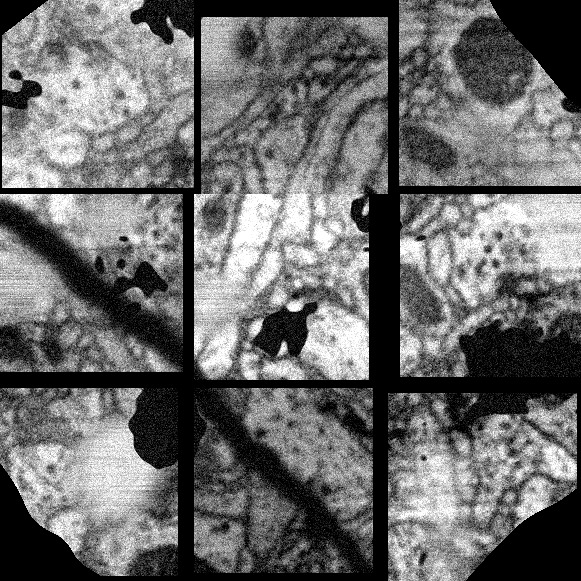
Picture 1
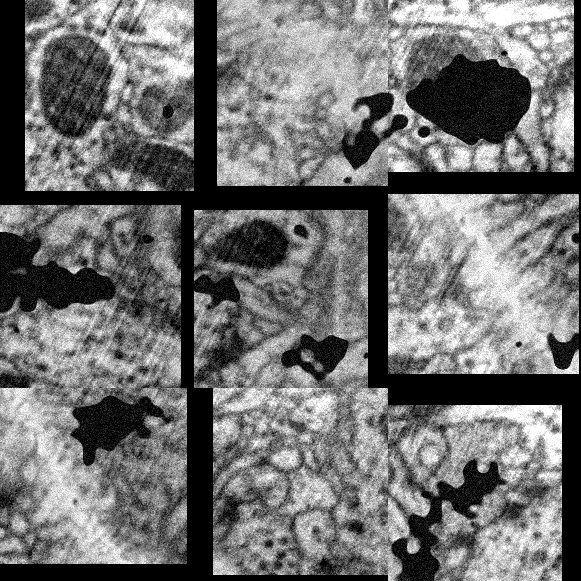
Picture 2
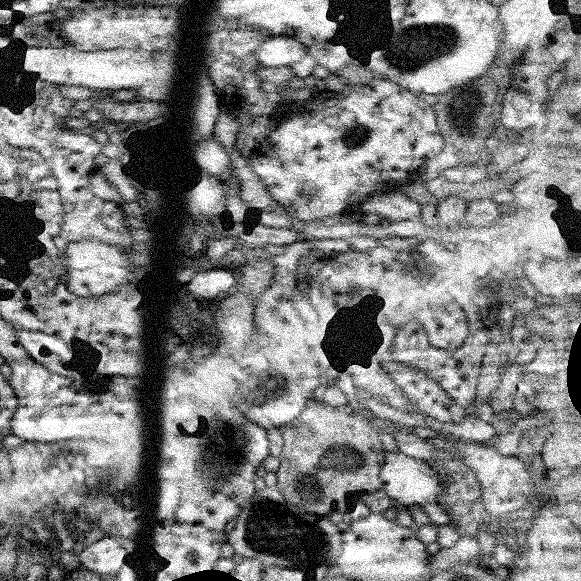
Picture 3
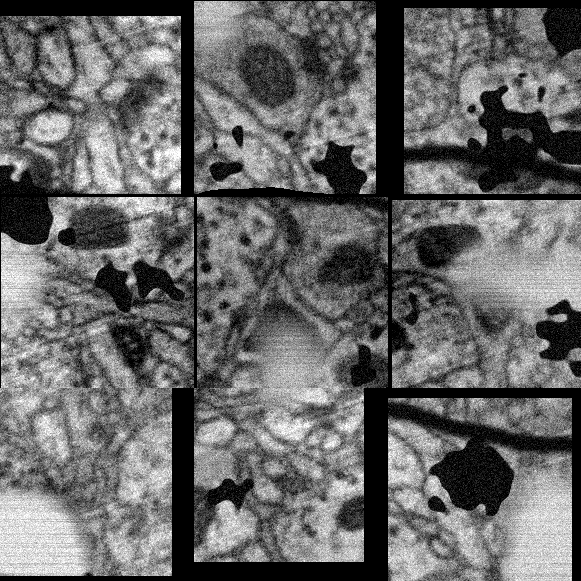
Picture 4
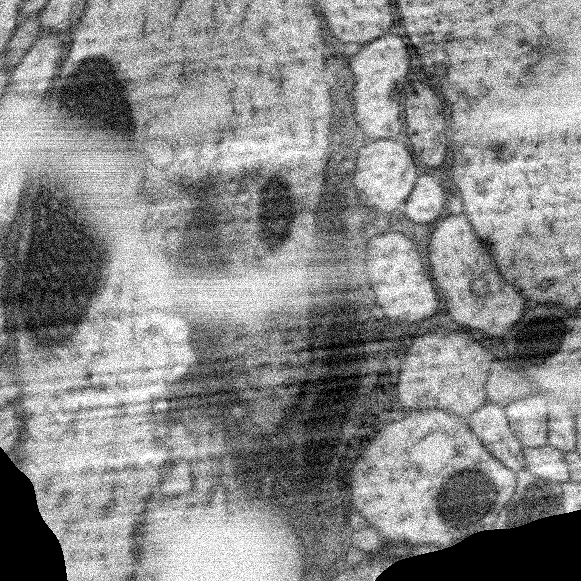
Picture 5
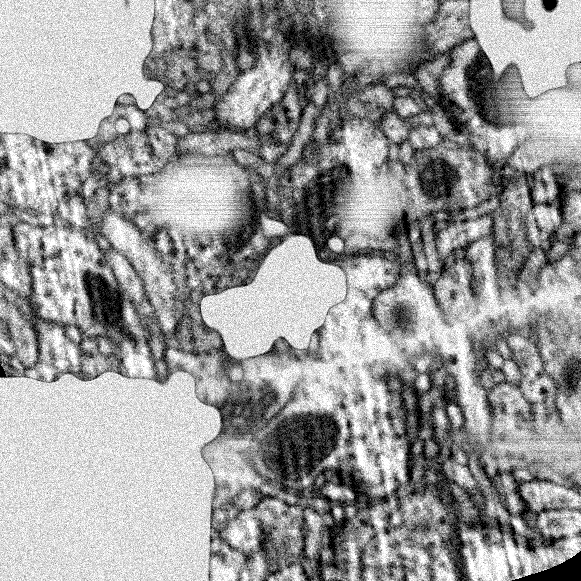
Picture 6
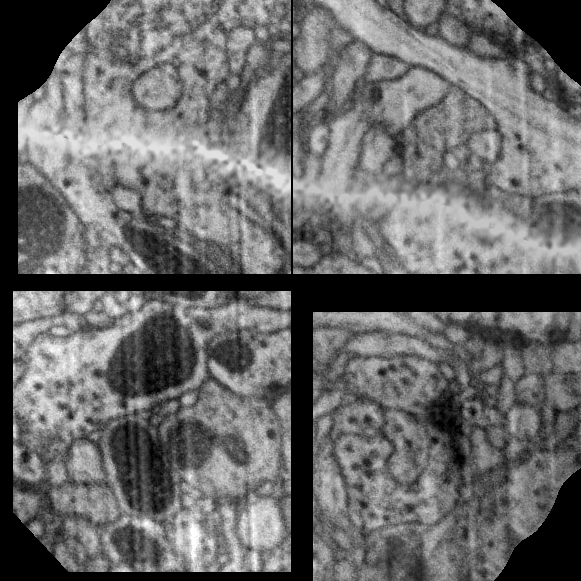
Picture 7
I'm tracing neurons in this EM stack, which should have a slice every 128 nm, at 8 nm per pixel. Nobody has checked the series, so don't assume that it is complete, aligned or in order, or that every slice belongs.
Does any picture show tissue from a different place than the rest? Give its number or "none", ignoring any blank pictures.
5

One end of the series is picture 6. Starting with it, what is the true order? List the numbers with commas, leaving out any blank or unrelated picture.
6, 1, 4, 3, 7, 2

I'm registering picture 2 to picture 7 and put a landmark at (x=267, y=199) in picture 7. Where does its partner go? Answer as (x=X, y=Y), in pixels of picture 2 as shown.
(x=399, y=278)

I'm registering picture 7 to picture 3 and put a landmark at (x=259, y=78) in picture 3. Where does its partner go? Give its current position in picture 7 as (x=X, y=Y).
(x=448, y=139)

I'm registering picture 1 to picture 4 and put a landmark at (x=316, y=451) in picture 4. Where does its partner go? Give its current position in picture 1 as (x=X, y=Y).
(x=96, y=337)

